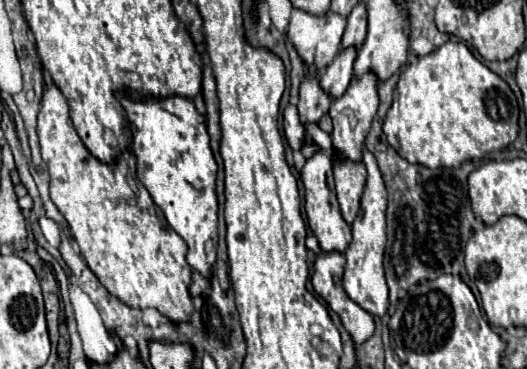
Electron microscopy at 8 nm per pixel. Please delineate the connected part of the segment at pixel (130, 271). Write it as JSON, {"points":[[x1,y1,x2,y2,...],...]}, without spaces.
{"points":[[56,84,48,86,38,112,38,138,42,158,50,172,50,196,56,208,68,220,70,232,78,244,82,260,88,268,98,276,98,280,106,286,106,290,118,296,124,304,132,308,156,308,162,316,172,322,188,322,194,312,194,300,188,294,188,286,192,280,192,270,186,262,186,242,168,226,164,212,154,204,152,196,140,182,136,174,136,156,130,152,120,154,114,164,98,162,82,144,76,128,70,120,70,108,64,94]]}

